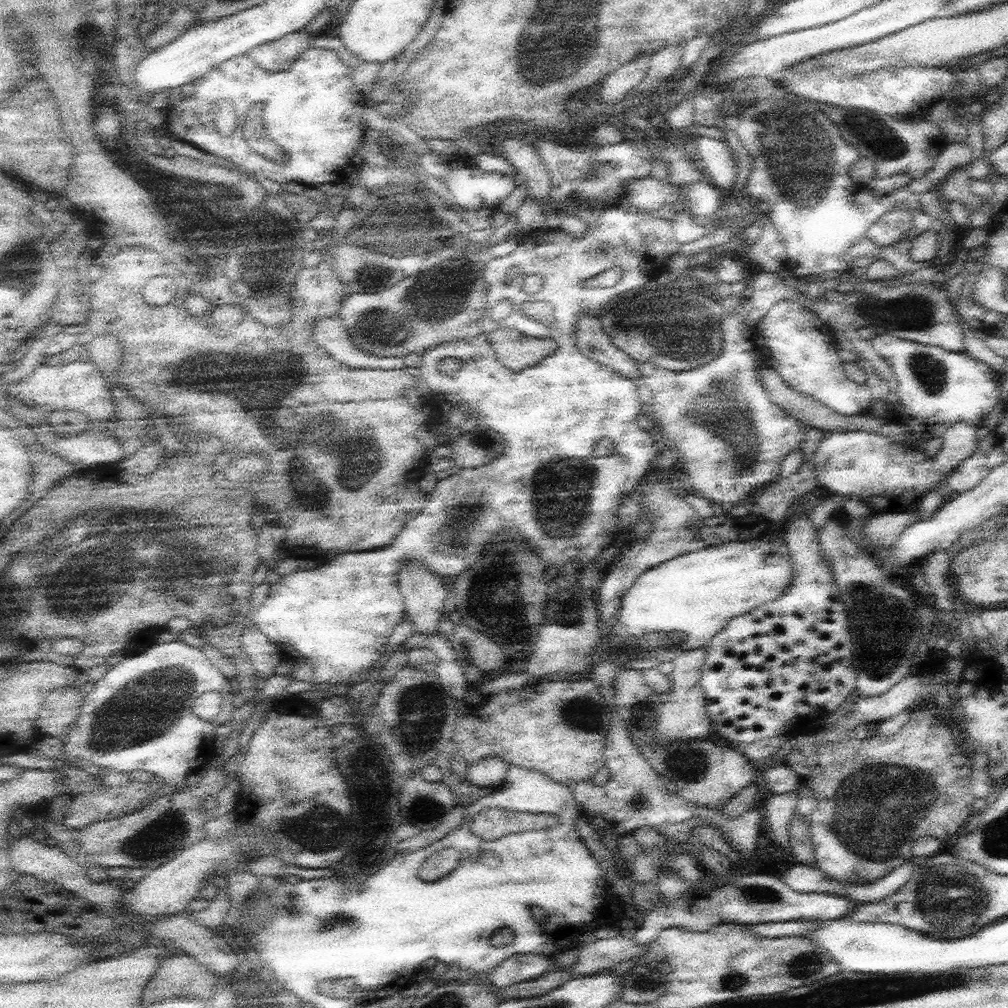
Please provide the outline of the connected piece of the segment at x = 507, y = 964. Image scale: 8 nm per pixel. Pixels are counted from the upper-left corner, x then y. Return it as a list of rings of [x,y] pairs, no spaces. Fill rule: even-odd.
[[[543,954],[514,955],[501,962],[490,973],[492,982],[498,988],[506,988],[518,982],[526,982],[538,978],[550,970],[556,969],[554,956]]]

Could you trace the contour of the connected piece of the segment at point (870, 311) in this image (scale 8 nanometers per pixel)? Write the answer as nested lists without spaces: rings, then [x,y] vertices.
[[[866,280],[852,283],[854,288],[845,294],[843,306],[817,306],[819,319],[833,331],[842,330],[852,345],[858,330],[870,326],[877,335],[890,333],[896,338],[911,340],[924,345],[944,348],[948,352],[965,350],[964,326],[960,324],[948,292],[940,284],[900,284],[890,287],[882,280]]]

